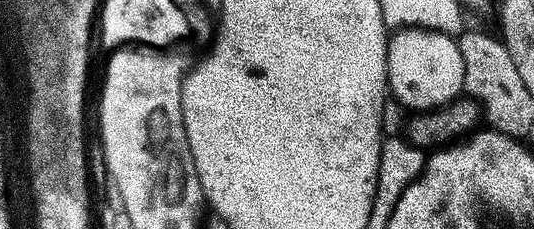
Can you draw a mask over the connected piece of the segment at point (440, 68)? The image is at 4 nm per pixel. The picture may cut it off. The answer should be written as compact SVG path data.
M403 28L390 35L387 43L389 90L411 112L438 112L451 105L465 90L465 60L458 41L436 30Z

